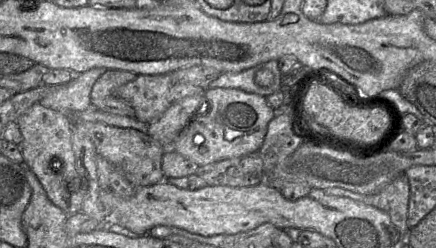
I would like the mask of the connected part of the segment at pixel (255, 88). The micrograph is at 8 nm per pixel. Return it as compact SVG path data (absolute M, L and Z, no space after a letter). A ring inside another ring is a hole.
M271 60L238 73L223 73L219 78L212 81L208 88L239 89L247 93L268 97L281 90L282 74L277 65L278 60ZM259 70L269 70L273 73L273 81L269 87L261 87L255 83L254 77Z

